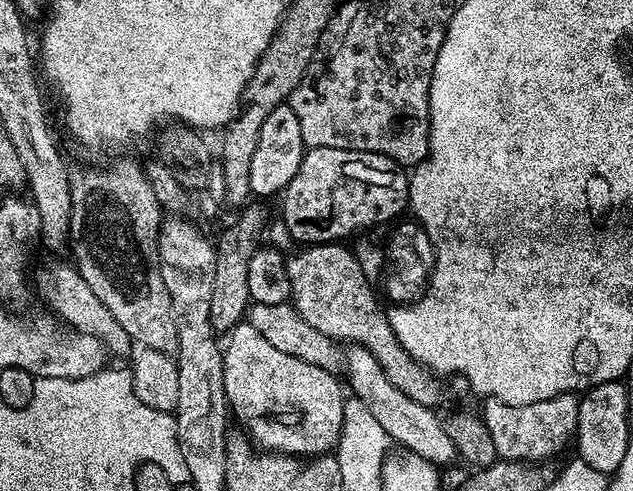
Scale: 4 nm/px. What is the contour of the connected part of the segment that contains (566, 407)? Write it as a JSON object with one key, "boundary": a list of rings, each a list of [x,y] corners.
{"boundary":[[[576,394],[551,397],[547,401],[535,401],[535,405],[507,405],[498,399],[485,399],[483,418],[487,429],[491,429],[491,438],[495,440],[495,449],[498,456],[503,459],[519,459],[522,463],[540,463],[552,460],[556,451],[565,447],[565,442],[570,442],[571,436],[577,430],[577,400]]]}

